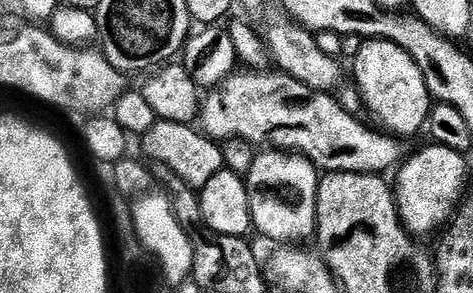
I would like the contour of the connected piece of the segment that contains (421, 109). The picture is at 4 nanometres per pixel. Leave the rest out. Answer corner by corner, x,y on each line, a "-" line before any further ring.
366,39
362,44
365,45
353,60
353,76
364,107
385,120
390,133
401,138
415,135
421,127
426,127
431,109
431,97
419,66
395,42

